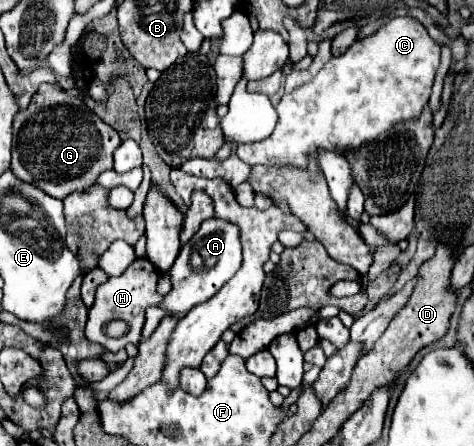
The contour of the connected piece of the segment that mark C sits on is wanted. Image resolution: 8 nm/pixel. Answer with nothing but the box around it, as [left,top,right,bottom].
[237,16,441,170]

